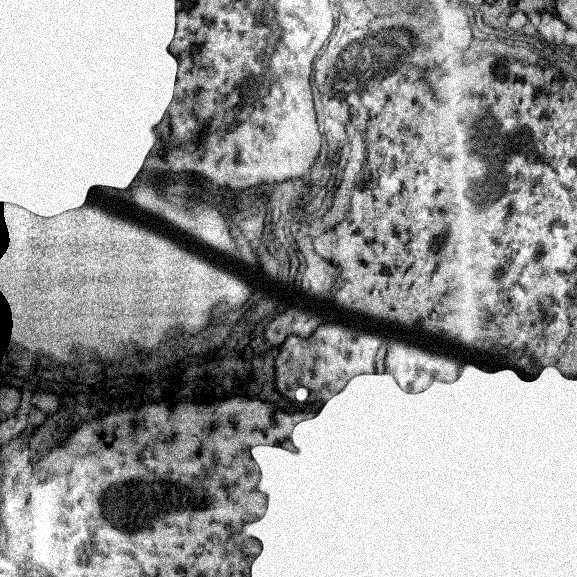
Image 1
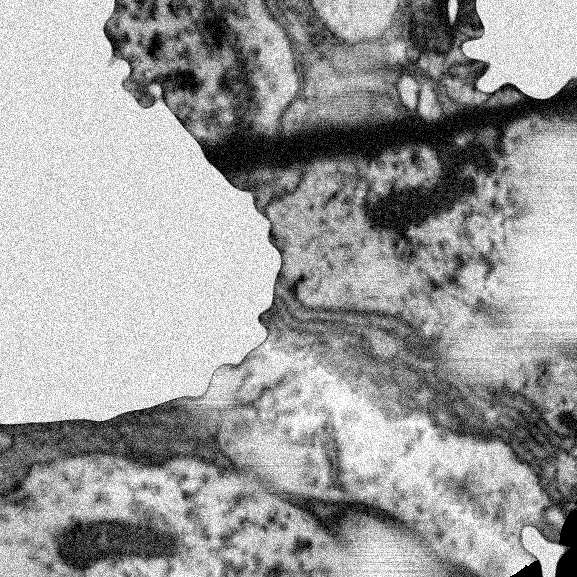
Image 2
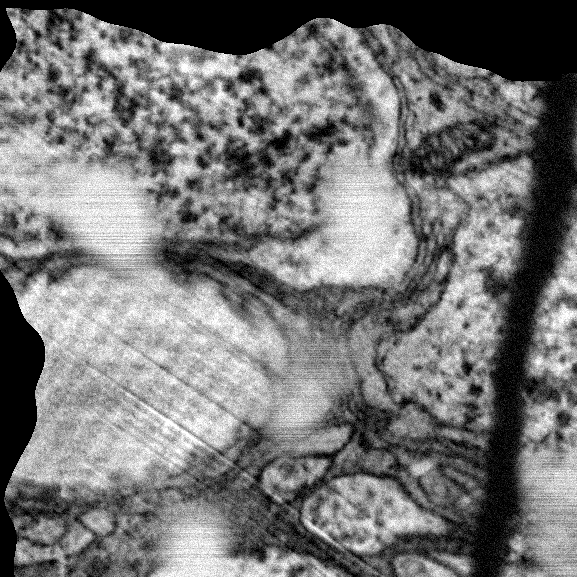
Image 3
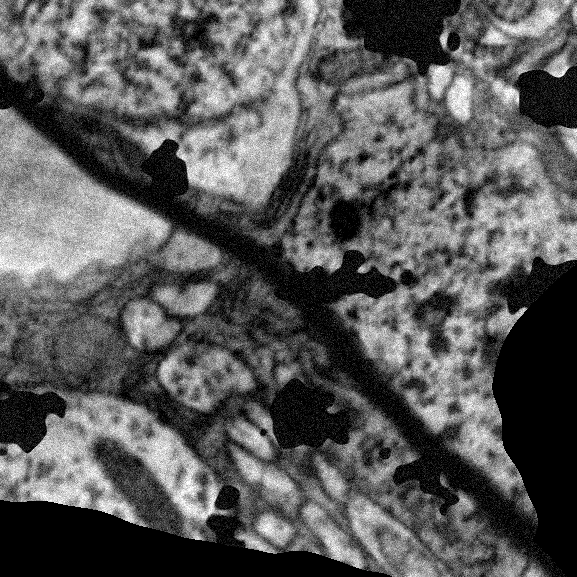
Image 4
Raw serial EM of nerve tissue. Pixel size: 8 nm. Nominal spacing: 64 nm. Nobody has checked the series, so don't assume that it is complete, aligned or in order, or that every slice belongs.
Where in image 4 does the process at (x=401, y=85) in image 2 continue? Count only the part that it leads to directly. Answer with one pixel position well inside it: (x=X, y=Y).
(x=441, y=75)

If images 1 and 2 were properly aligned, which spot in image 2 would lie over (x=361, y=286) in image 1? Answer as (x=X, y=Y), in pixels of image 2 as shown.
(x=313, y=255)

